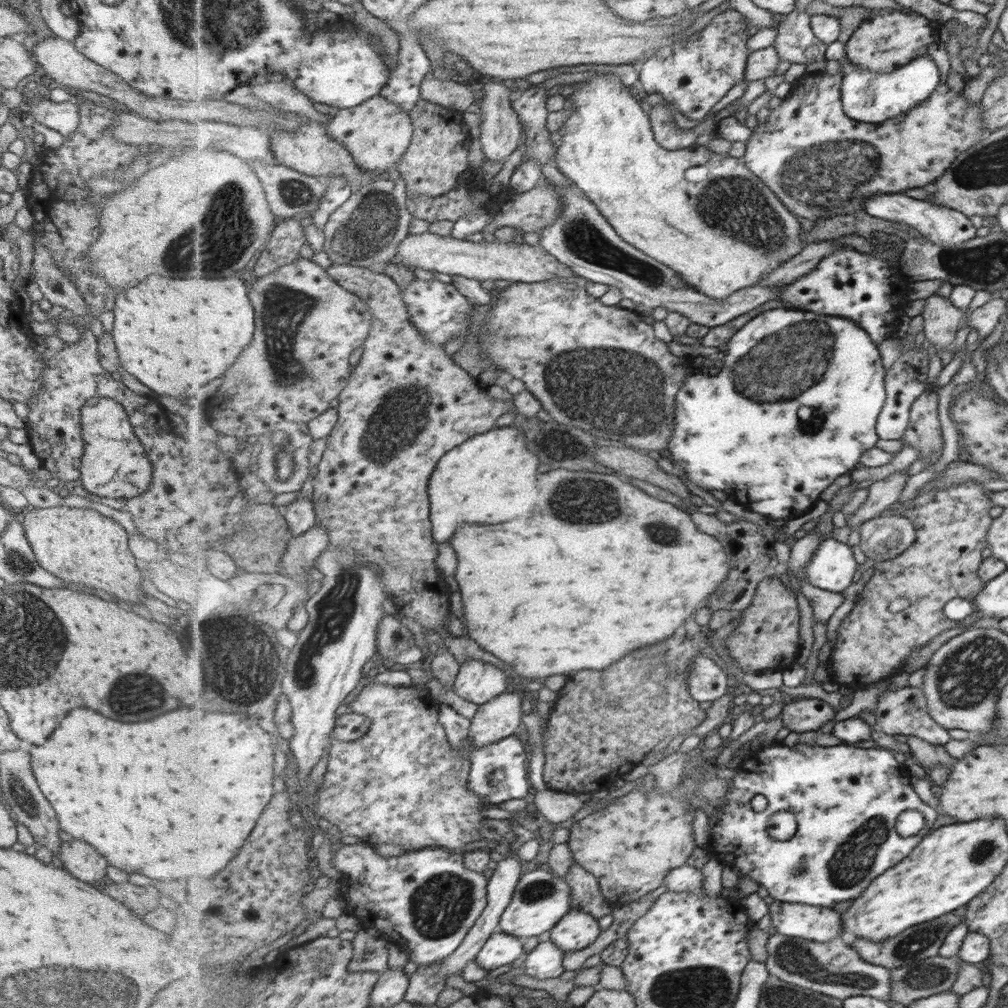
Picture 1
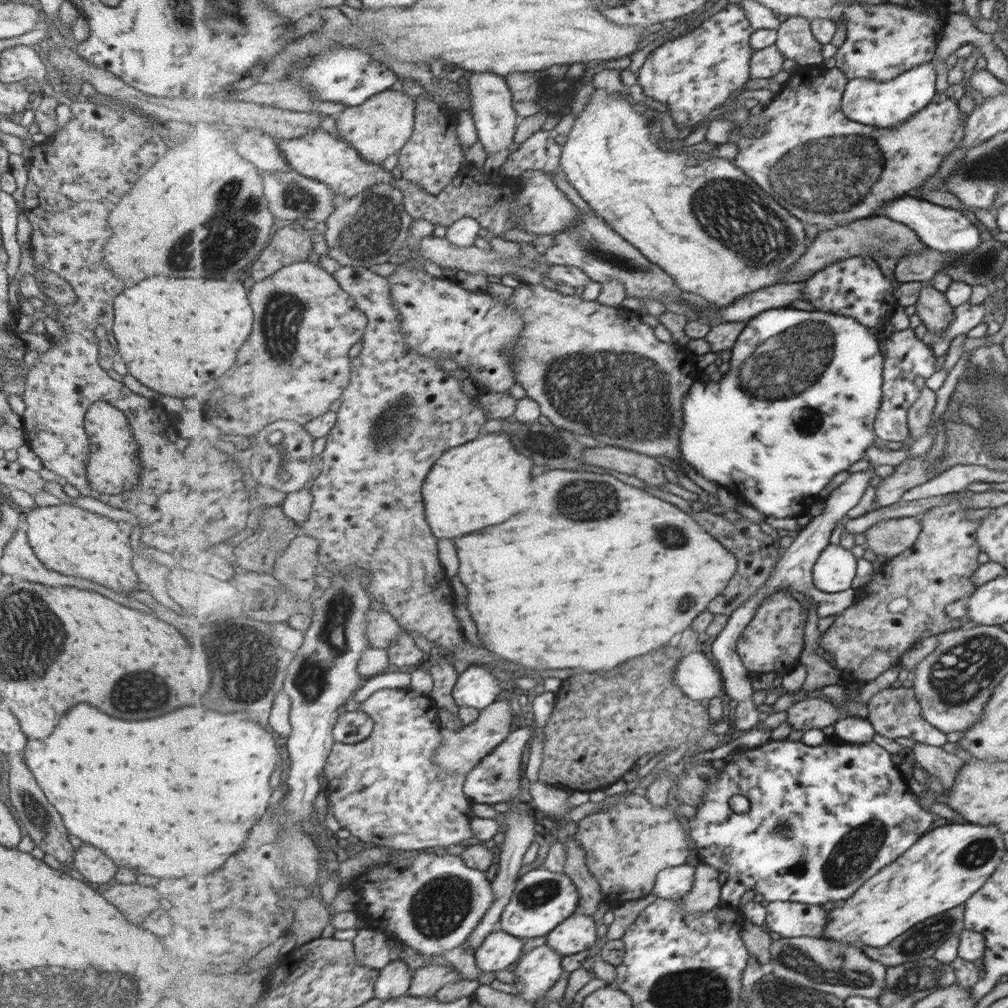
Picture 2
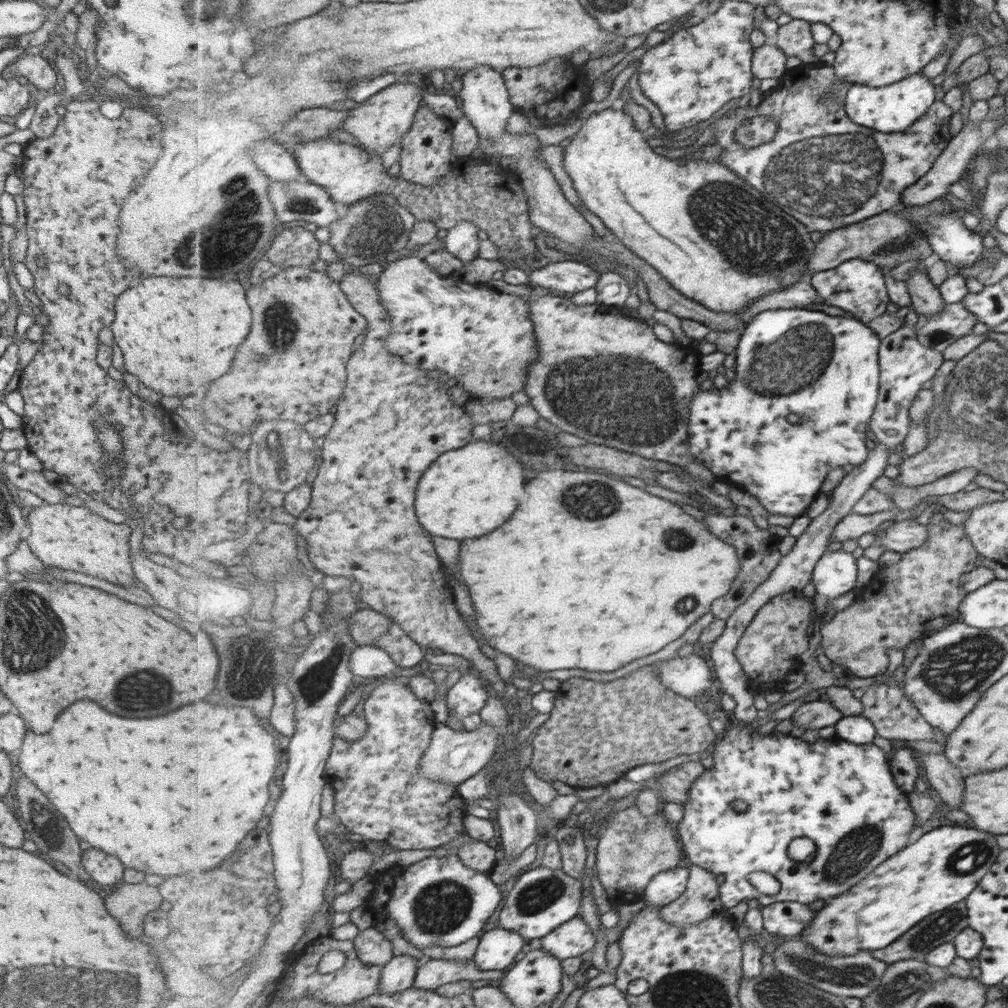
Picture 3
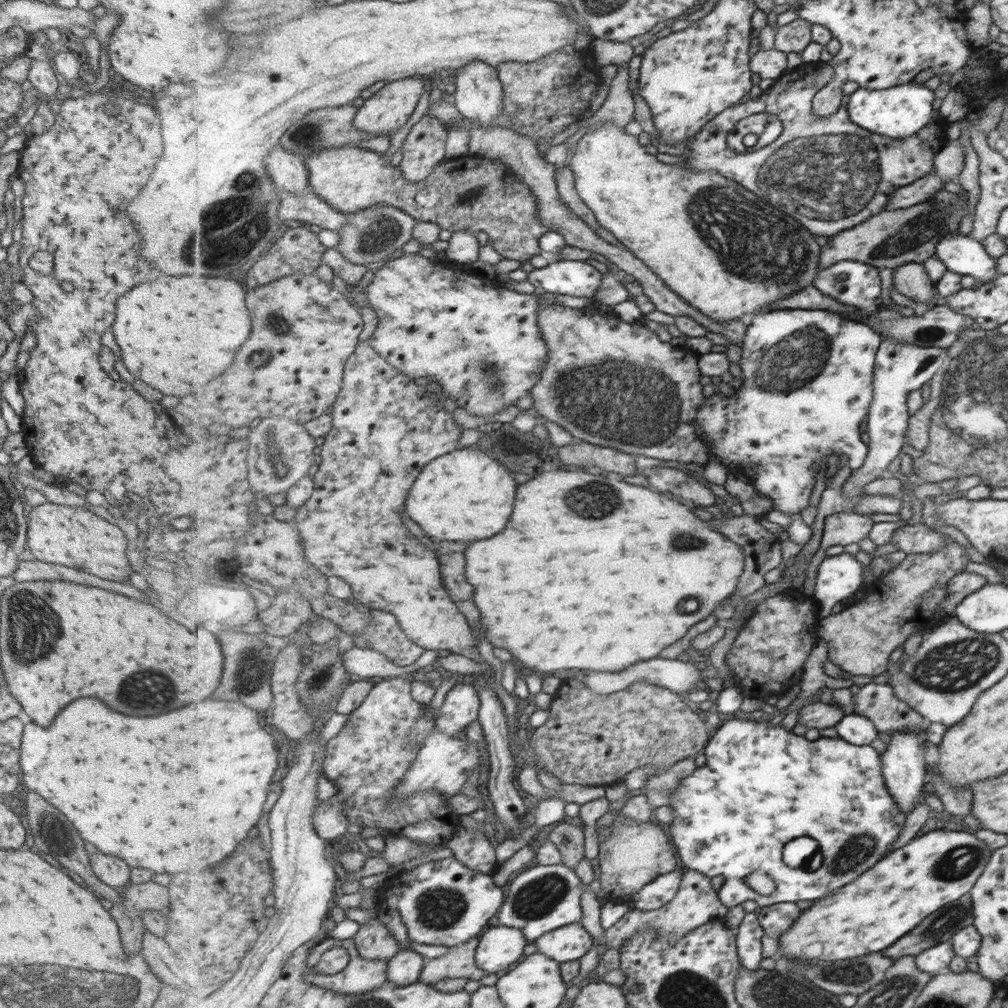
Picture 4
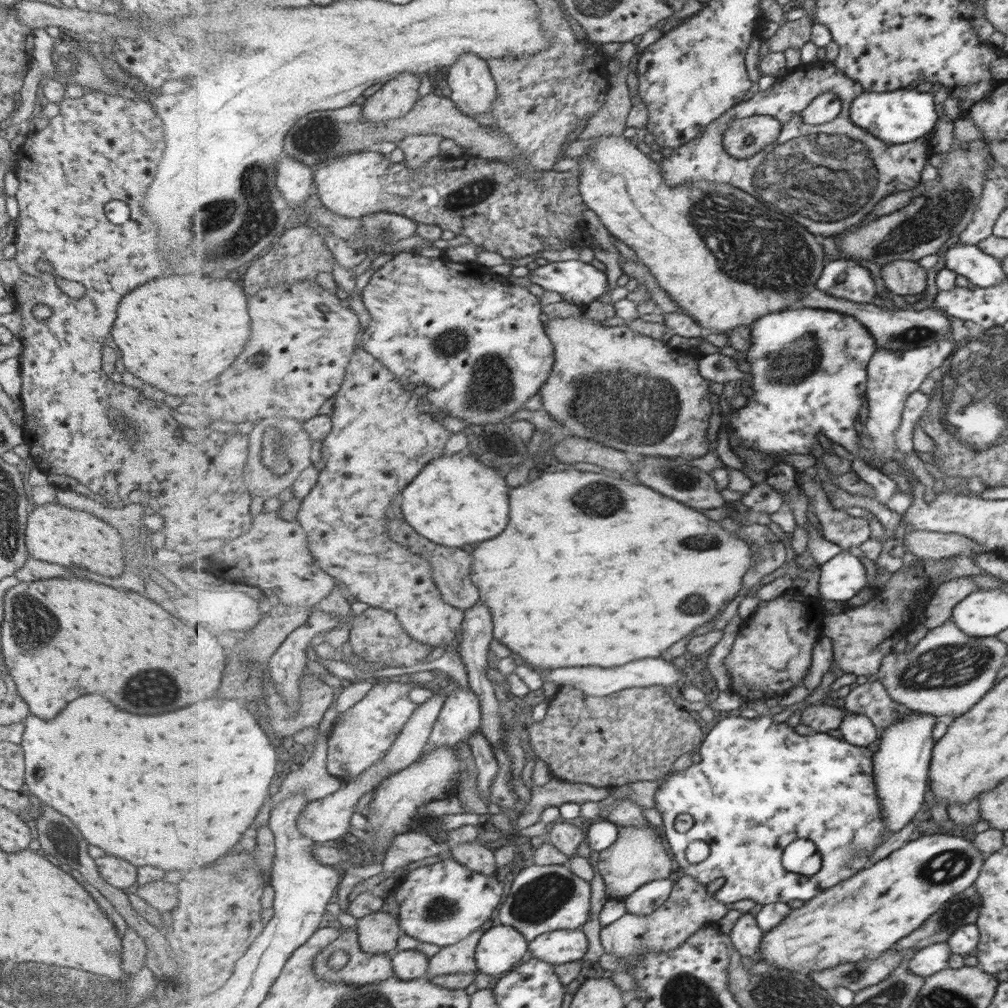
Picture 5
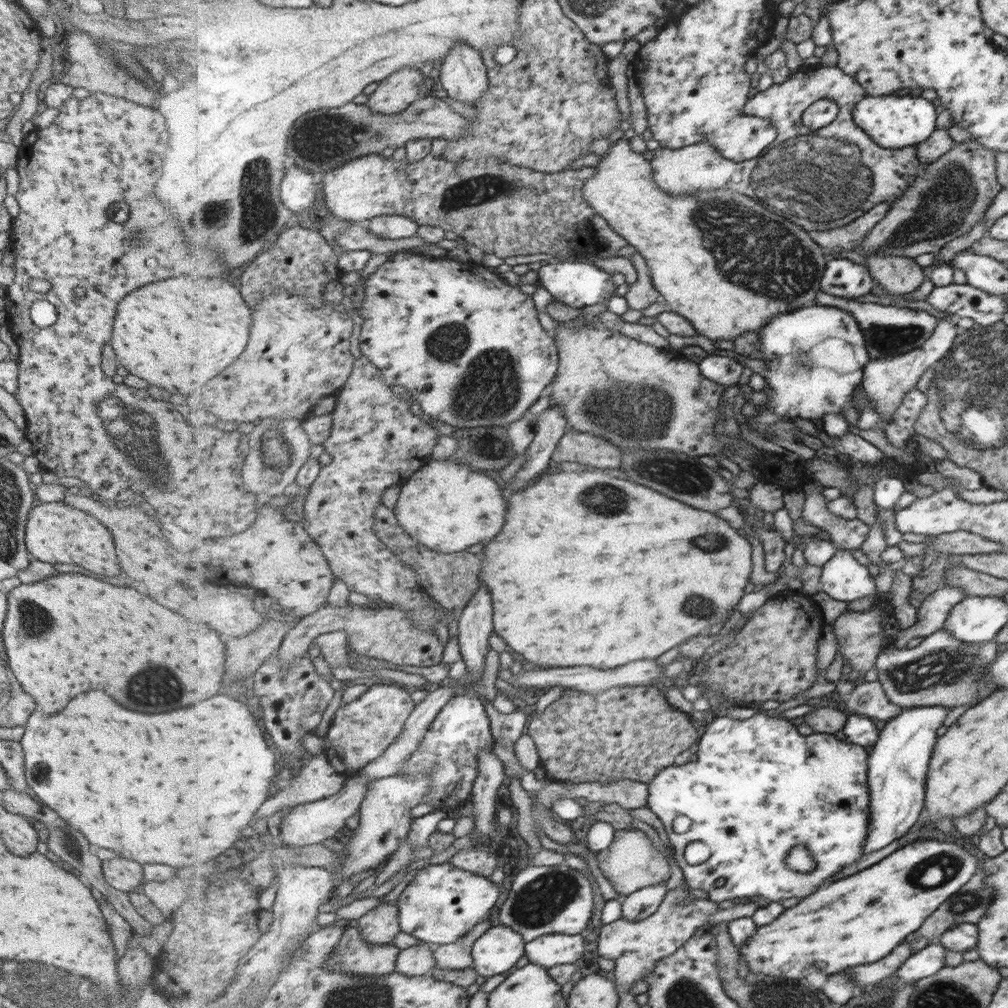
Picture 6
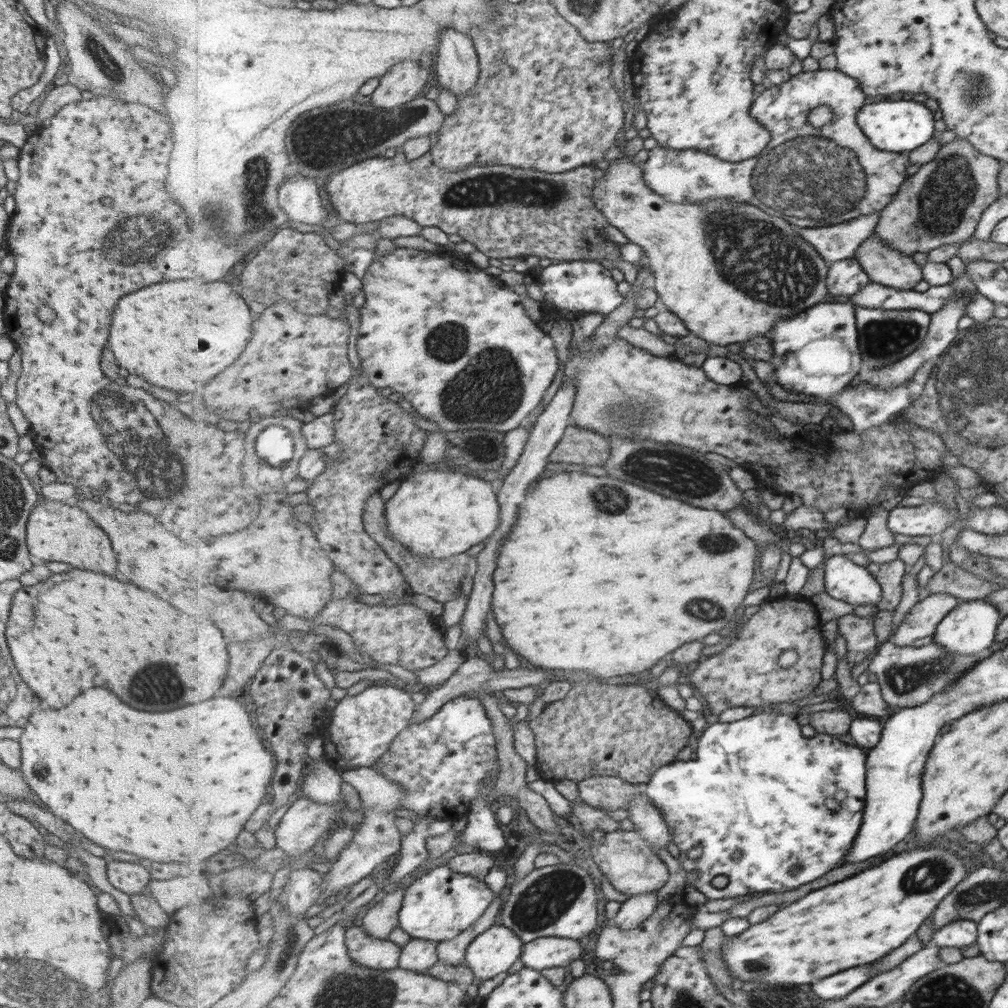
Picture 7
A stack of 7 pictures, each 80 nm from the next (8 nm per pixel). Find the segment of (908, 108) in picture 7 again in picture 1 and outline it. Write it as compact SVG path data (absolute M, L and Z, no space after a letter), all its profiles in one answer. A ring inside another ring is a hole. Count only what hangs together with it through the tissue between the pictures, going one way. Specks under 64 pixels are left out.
M837 40L837 42L827 45L825 59L837 60L841 71L844 72L842 102L845 113L853 120L873 124L895 119L895 116L904 115L906 111L914 108L917 104L924 103L928 96L936 90L935 86L939 82L937 66L929 58L925 58L925 55L918 56L891 72L871 72L848 62L846 50L847 43Z

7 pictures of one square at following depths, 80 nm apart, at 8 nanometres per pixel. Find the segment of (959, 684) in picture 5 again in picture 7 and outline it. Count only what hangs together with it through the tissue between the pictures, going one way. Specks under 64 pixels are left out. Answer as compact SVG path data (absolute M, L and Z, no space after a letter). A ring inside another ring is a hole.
M889 640L877 650L877 655L869 662L868 672L875 674L876 683L880 686L881 698L891 707L909 708L928 702L935 694L943 694L965 671L971 670L981 660L991 656L995 650L988 647L975 655L951 655L941 649L941 644L931 640L931 644L912 648L893 645Z

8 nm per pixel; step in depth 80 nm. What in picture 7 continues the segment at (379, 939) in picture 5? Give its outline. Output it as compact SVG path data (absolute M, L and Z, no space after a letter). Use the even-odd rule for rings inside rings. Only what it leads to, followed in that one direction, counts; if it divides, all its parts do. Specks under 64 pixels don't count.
M394 886L378 903L362 914L359 924L372 936L387 939L400 926L400 910L407 886Z

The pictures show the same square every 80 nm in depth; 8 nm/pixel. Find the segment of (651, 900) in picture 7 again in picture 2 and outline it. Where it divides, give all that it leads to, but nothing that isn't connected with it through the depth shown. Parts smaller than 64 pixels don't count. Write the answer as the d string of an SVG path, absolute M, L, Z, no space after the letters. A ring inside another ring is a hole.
M688 864L661 871L651 893L658 898L682 898L693 888L696 871Z

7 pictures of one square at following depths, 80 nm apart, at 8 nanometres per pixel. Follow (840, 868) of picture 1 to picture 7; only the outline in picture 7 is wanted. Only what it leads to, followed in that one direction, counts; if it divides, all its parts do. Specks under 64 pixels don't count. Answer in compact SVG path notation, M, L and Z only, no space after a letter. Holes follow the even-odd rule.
M765 711L757 715L751 715L737 722L729 722L728 724L713 723L703 735L698 739L696 748L696 759L692 761L681 761L677 759L674 763L662 766L652 776L651 782L644 787L649 805L657 807L666 818L669 828L674 836L674 844L680 849L679 860L688 872L697 871L698 878L693 883L705 896L709 899L721 900L726 898L735 898L748 894L764 894L769 892L789 892L789 890L797 890L803 884L809 884L821 876L825 876L827 872L831 872L834 868L839 868L847 860L848 852L852 851L855 846L857 831L862 817L863 798L865 798L865 788L863 788L863 772L865 772L865 754L855 745L845 744L841 742L839 737L817 733L815 738L805 738L801 734L801 724L798 725L797 717L790 714L774 714ZM837 810L837 812L835 812ZM694 846L702 848L702 855L699 860L691 860L689 851ZM735 851L741 851L740 859L733 860ZM801 864L802 870L799 874L791 874L789 870L793 866ZM724 874L729 878L729 883L723 888L715 888L711 882L713 878Z

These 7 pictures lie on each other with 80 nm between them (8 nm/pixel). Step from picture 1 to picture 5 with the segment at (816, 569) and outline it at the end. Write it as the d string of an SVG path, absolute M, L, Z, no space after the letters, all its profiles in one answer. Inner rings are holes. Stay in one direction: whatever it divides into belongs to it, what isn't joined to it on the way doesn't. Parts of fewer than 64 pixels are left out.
M849 551L840 552L829 562L821 565L819 601L841 602L857 596L865 588L865 570L857 556Z

